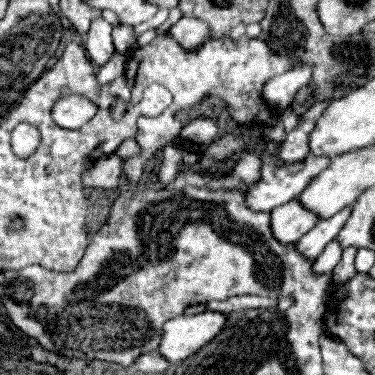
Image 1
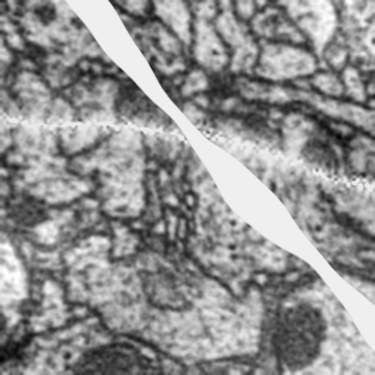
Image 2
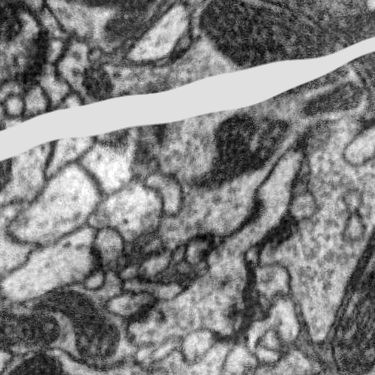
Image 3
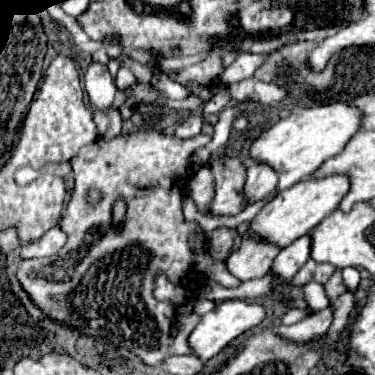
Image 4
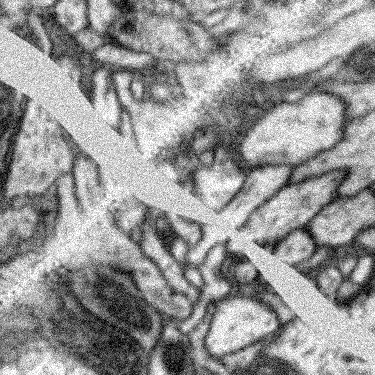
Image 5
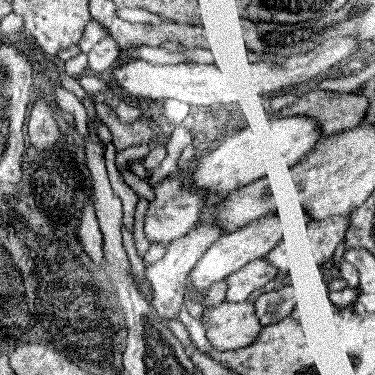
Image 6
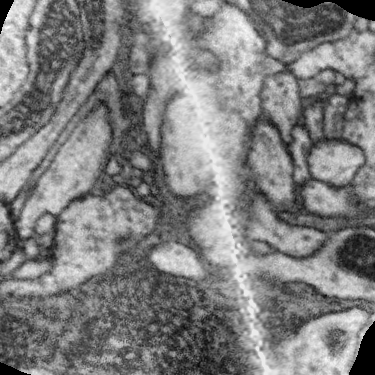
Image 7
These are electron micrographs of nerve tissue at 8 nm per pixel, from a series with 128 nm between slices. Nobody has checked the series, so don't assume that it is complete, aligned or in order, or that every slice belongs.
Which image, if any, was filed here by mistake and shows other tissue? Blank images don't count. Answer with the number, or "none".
2

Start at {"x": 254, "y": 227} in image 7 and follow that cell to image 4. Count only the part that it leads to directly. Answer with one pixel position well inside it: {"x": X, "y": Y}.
{"x": 262, "y": 181}

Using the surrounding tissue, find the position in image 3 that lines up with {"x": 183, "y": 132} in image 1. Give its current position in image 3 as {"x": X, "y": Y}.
{"x": 198, "y": 258}

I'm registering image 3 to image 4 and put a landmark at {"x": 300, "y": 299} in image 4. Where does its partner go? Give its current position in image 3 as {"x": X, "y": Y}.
{"x": 68, "y": 66}

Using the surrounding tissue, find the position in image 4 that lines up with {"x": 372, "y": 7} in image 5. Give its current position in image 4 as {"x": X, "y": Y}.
{"x": 359, "y": 23}

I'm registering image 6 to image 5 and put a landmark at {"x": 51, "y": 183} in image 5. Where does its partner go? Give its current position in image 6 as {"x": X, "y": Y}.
{"x": 61, "y": 162}

